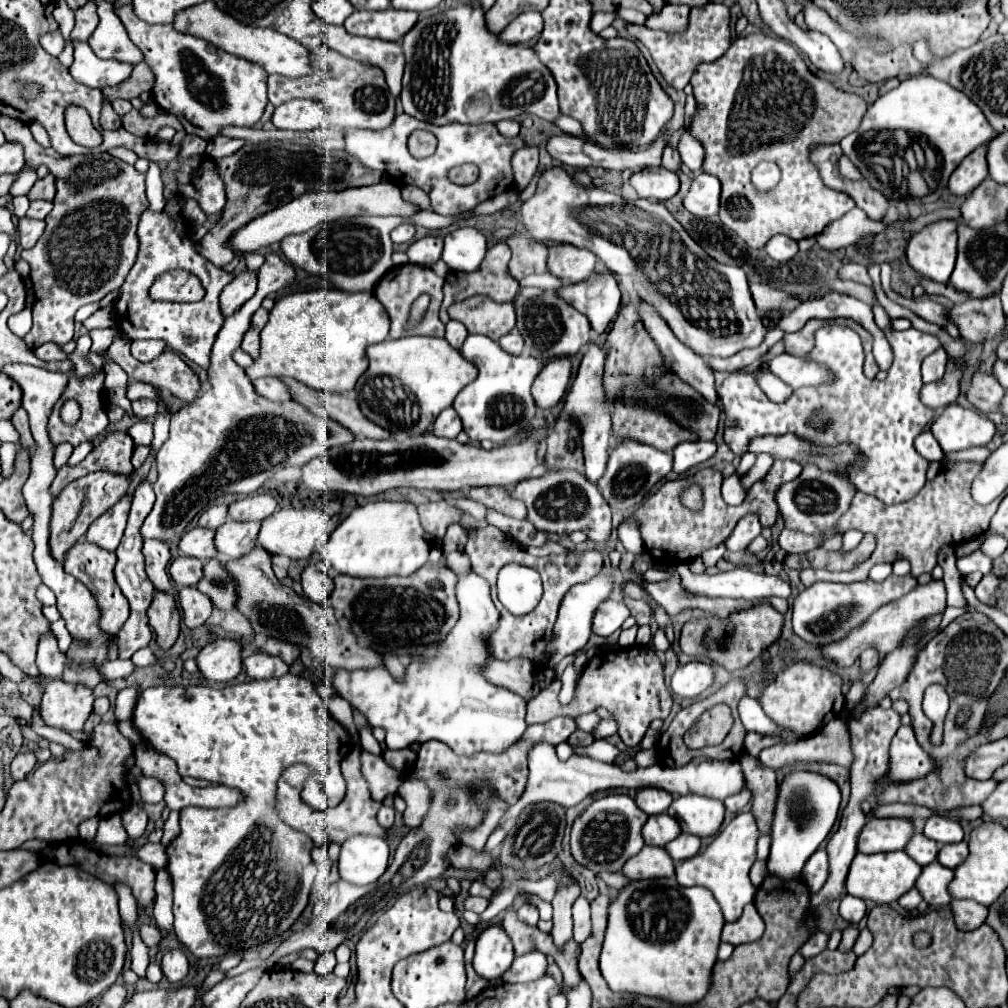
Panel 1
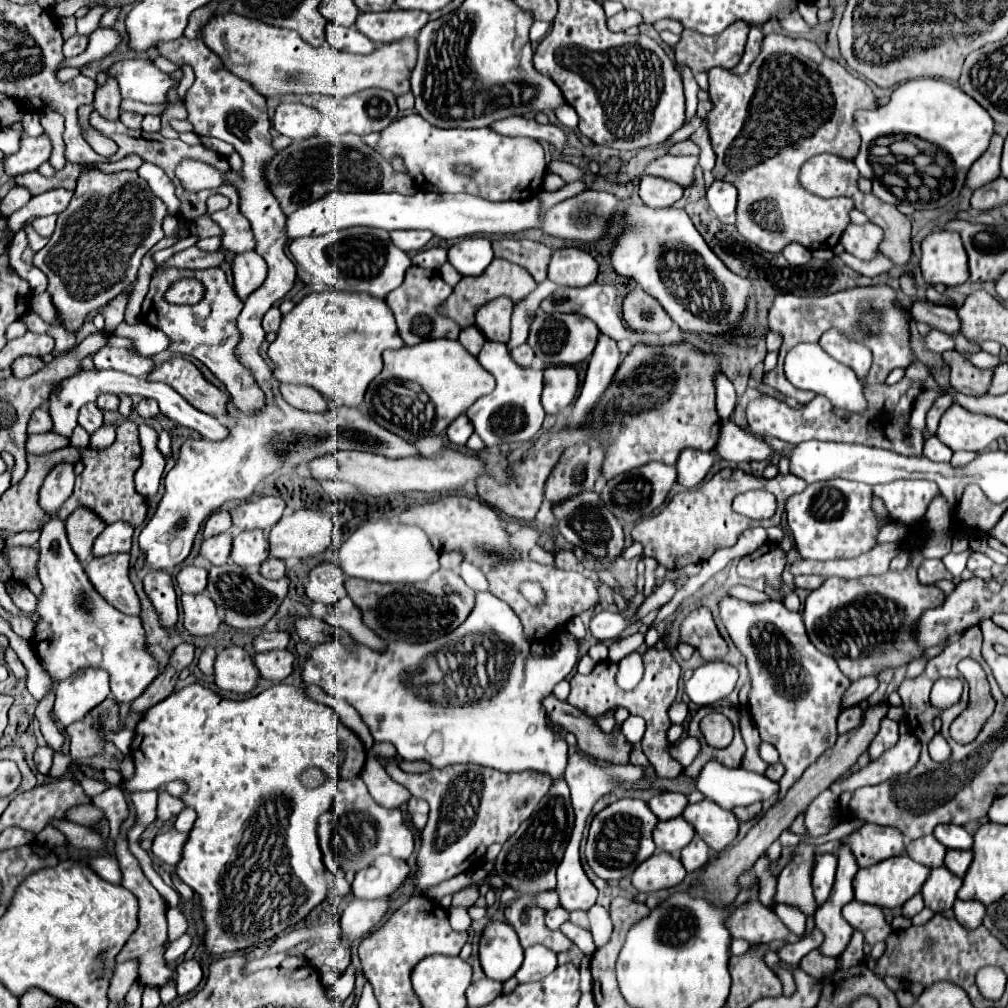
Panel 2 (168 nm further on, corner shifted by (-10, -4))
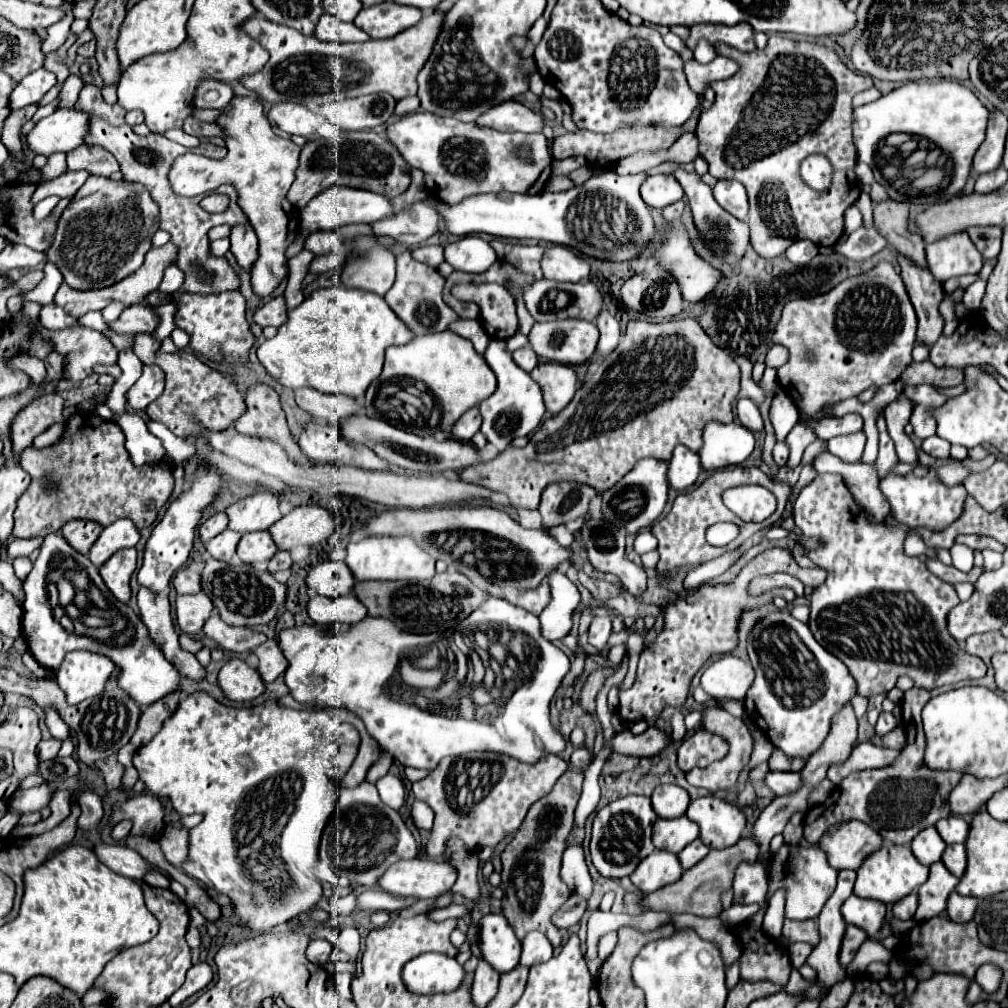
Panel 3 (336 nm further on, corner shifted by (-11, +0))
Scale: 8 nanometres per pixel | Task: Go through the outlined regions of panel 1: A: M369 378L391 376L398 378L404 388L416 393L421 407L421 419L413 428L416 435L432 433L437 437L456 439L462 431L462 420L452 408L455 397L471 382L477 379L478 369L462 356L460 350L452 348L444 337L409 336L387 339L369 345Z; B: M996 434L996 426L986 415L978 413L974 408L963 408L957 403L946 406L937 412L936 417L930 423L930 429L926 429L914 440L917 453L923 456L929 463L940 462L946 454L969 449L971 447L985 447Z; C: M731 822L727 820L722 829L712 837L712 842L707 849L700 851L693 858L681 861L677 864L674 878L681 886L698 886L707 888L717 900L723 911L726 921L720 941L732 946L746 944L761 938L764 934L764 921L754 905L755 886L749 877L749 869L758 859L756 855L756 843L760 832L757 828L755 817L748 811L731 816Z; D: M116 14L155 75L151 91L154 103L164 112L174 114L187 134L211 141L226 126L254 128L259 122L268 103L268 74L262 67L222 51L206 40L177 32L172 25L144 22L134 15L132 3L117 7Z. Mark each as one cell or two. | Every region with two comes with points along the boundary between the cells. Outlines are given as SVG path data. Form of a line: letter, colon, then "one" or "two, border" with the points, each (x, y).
A: two, border (451, 407), (447, 407), (434, 420), (431, 425), (431, 431)
B: two, border (930, 428), (932, 435), (945, 454)
C: two, border (753, 903), (750, 902), (736, 920), (726, 923)
D: one

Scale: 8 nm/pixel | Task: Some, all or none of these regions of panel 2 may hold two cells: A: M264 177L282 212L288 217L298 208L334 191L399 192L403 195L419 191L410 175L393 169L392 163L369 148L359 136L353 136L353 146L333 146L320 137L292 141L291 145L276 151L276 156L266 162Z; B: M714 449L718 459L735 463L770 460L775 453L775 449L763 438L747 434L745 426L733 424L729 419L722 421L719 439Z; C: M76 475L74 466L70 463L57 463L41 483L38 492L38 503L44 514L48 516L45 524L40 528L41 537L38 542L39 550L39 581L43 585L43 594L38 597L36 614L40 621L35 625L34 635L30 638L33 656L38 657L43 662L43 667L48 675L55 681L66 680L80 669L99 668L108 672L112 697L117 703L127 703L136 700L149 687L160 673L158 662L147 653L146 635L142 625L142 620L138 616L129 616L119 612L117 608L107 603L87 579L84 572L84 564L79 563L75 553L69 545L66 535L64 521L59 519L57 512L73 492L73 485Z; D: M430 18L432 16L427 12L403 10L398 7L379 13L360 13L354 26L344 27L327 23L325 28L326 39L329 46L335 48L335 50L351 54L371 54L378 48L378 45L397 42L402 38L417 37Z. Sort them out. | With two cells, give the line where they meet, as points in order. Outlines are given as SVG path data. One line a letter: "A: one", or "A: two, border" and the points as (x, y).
A: one
B: one
C: one
D: two, border (355, 25), (366, 35), (377, 45)

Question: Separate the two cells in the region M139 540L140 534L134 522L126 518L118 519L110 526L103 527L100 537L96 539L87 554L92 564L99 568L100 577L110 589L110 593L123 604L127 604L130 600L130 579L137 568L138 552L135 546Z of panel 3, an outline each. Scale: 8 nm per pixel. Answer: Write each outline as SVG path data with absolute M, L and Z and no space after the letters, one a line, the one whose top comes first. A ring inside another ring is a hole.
M118 519L108 527L103 527L100 537L96 539L87 558L99 568L122 549L132 548L140 540L139 531L130 519Z
M135 547L122 549L106 561L99 569L110 593L123 604L130 600L130 579L136 570L138 552Z

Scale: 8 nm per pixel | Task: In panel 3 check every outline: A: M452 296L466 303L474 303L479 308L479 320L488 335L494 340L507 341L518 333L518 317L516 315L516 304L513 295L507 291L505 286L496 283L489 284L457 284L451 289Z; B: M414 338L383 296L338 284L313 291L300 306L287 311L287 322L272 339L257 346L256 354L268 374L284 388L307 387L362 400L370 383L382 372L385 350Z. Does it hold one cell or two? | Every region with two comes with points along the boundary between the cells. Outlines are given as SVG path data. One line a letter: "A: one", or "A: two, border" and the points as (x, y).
A: one
B: one

